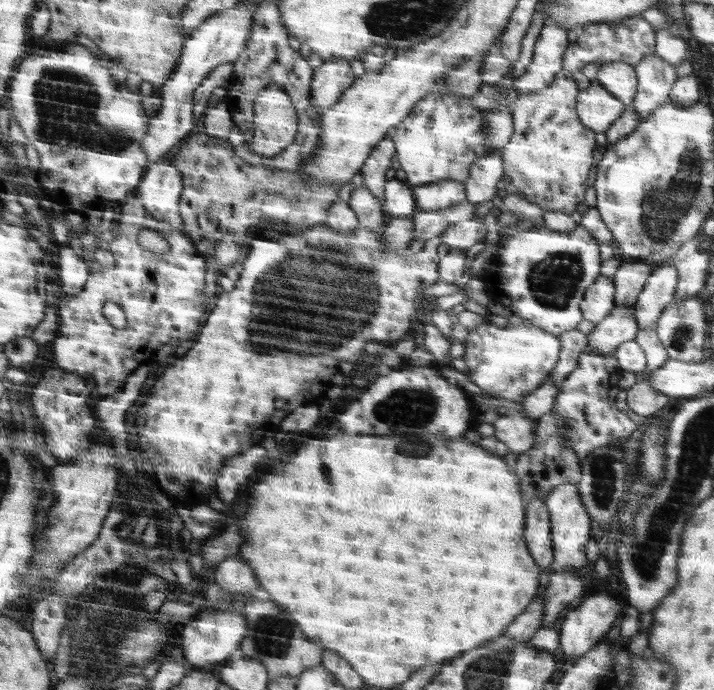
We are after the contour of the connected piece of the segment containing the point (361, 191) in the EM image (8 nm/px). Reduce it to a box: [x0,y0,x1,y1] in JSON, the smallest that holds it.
[348,185,386,229]

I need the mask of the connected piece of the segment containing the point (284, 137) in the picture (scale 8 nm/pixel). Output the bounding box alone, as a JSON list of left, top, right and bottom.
[247,86,297,156]

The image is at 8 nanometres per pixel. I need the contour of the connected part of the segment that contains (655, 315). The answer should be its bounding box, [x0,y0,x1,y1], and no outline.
[634,262,679,328]

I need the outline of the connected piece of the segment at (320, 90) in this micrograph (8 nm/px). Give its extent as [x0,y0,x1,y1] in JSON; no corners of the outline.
[311,59,354,111]

